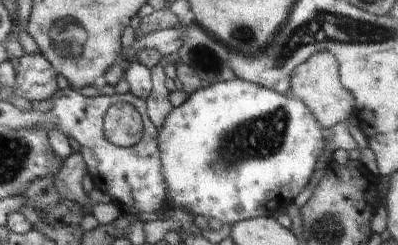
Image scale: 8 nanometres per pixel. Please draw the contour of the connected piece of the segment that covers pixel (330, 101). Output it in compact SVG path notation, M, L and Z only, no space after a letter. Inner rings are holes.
M318 52L294 71L288 95L305 102L313 112L314 117L318 118L321 126L327 130L340 124L340 121L348 119L352 109L354 109L355 97L341 82L337 57L330 52Z

